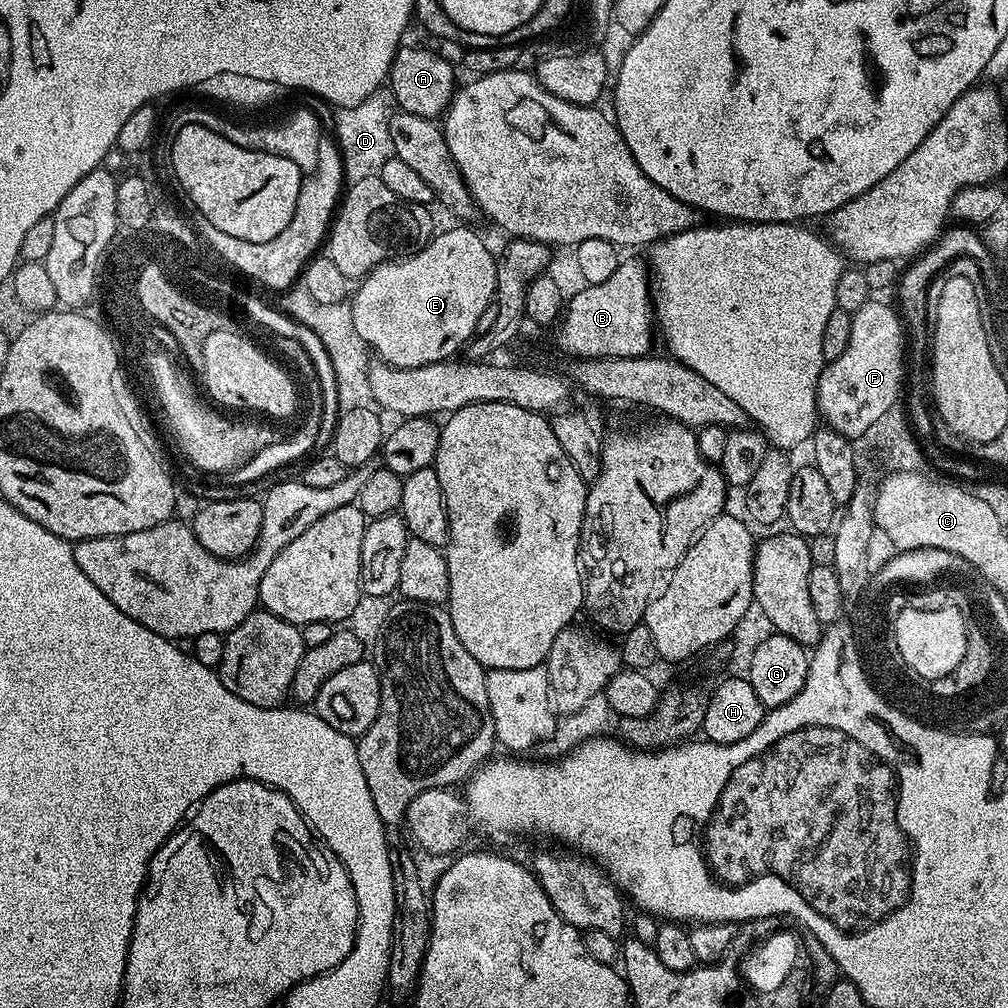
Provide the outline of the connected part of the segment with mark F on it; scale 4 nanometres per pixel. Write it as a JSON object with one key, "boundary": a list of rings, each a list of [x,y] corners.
{"boundary":[[[870,298],[863,304],[856,312],[852,313],[852,333],[850,334],[850,342],[846,346],[846,350],[842,350],[842,354],[838,354],[838,358],[827,361],[824,365],[824,372],[820,375],[820,381],[818,382],[818,390],[816,391],[816,411],[822,417],[823,423],[827,427],[832,428],[838,434],[847,436],[849,438],[860,437],[870,429],[870,426],[874,425],[882,414],[889,414],[893,411],[892,407],[896,404],[896,399],[901,399],[902,385],[906,380],[906,371],[904,372],[904,344],[906,348],[906,329],[898,315],[897,309],[893,307],[891,303],[883,304],[883,299]]]}

